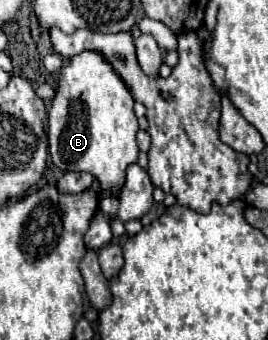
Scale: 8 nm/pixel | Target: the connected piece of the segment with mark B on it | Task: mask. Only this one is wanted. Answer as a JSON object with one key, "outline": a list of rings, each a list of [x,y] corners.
{"outline":[[[84,51],[68,61],[68,65],[60,71],[56,97],[52,101],[52,109],[48,113],[48,147],[52,155],[52,163],[62,171],[90,171],[100,181],[100,193],[114,191],[122,187],[124,171],[130,163],[138,159],[138,119],[134,115],[134,97],[130,89],[120,81],[120,75],[112,69],[112,63],[104,59],[102,53]]]}

